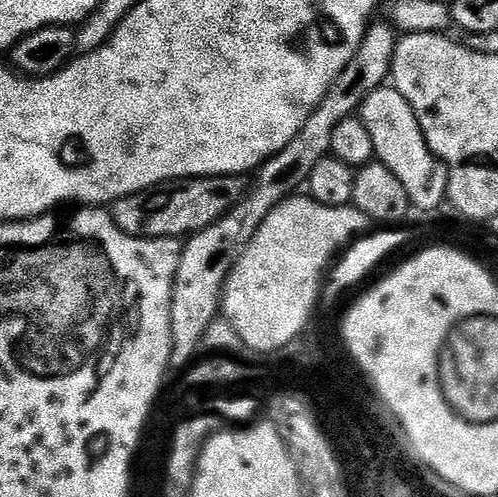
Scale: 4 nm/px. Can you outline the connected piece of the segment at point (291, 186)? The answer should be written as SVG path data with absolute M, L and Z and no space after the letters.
M387 19L379 20L368 25L362 38L362 46L358 46L358 54L354 54L354 58L350 58L350 66L346 66L346 70L338 74L334 86L330 86L326 98L322 98L310 118L306 118L302 130L298 130L296 137L281 152L260 165L254 176L256 182L253 186L251 183L243 200L235 204L218 222L187 237L180 255L176 286L172 291L173 365L187 365L193 359L191 356L195 354L196 347L199 349L203 345L204 335L221 315L228 276L254 234L258 234L258 226L266 222L270 210L274 210L283 200L299 193L307 185L314 166L318 166L318 162L322 162L331 153L334 130L342 122L346 122L346 118L357 115L366 98L374 94L374 90L389 83L398 32Z

